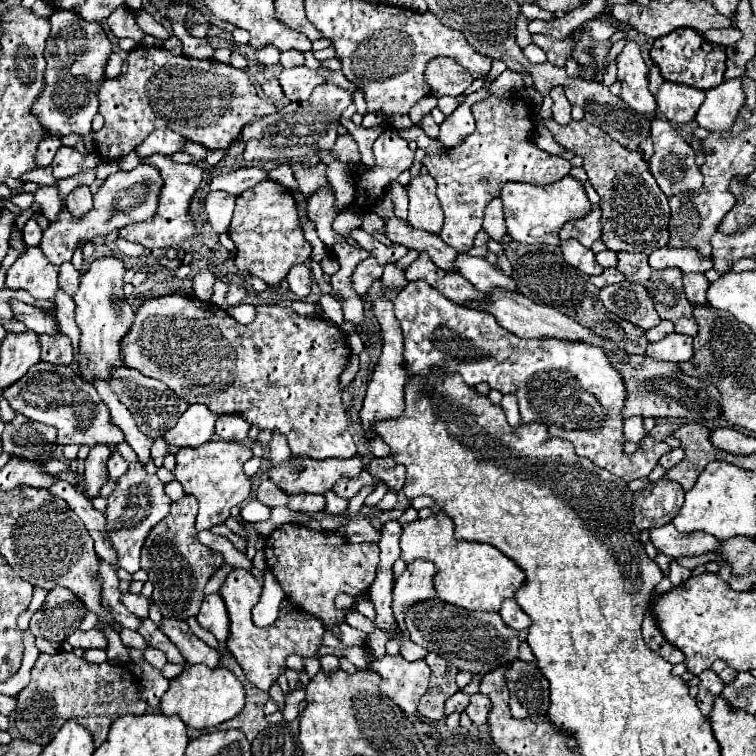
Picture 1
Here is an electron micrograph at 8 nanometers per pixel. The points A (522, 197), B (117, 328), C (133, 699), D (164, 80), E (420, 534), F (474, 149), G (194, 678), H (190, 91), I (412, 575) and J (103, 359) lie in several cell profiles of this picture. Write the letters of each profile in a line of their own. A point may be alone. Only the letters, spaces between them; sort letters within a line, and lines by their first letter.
A
B J
C
D H
E
F
G
I

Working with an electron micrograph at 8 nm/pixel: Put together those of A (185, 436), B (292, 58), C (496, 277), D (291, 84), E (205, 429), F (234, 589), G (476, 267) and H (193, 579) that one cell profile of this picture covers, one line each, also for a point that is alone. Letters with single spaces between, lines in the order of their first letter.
A E
B
C G
D
F
H

